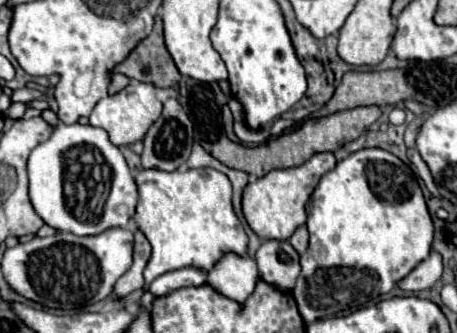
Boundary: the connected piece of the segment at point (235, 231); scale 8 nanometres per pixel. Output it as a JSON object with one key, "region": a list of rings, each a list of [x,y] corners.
{"region":[[[139,169],[135,181],[139,187],[139,205],[133,221],[149,239],[153,255],[145,267],[145,287],[118,301],[130,313],[135,315],[138,311],[139,299],[149,283],[167,271],[183,267],[211,271],[219,257],[227,253],[247,255],[249,237],[233,211],[231,183],[223,173],[215,169],[187,169],[185,173]]]}

